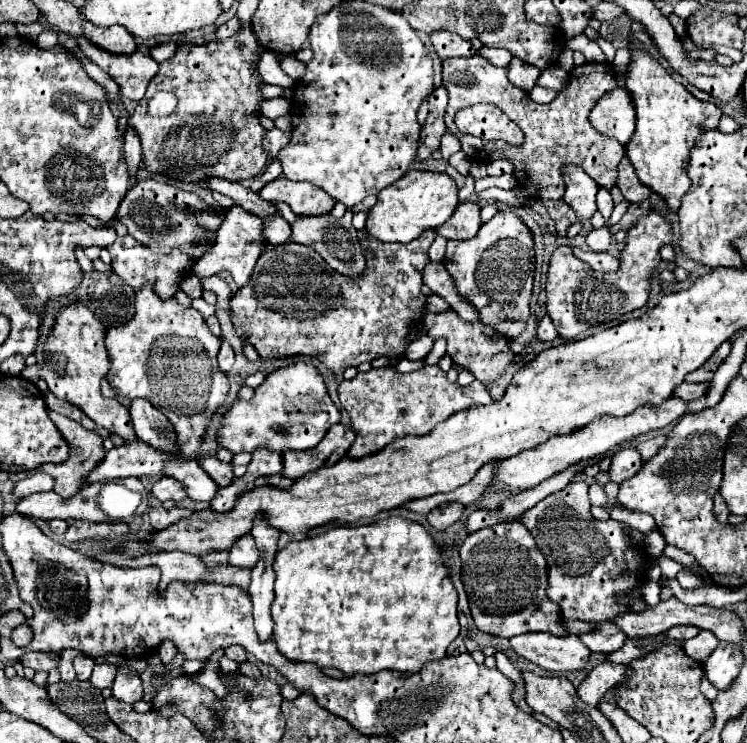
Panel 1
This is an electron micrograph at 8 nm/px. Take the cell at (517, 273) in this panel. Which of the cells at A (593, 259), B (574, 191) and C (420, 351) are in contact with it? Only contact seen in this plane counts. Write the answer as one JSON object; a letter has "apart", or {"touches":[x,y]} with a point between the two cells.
{"A":"apart","B":"apart","C":"apart"}

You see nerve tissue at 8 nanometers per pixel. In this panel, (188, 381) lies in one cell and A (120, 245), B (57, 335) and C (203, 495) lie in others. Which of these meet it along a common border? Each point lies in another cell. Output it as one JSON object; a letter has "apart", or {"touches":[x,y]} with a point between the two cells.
{"A":{"touches":[155,291]},"B":{"touches":[107,353]},"C":{"touches":[187,459]}}

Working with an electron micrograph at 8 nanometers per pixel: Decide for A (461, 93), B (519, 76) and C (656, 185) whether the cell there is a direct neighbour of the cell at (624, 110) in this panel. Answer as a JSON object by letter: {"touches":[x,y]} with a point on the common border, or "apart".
{"A":{"touches":[595,128]},"B":"apart","C":{"touches":[635,114]}}

